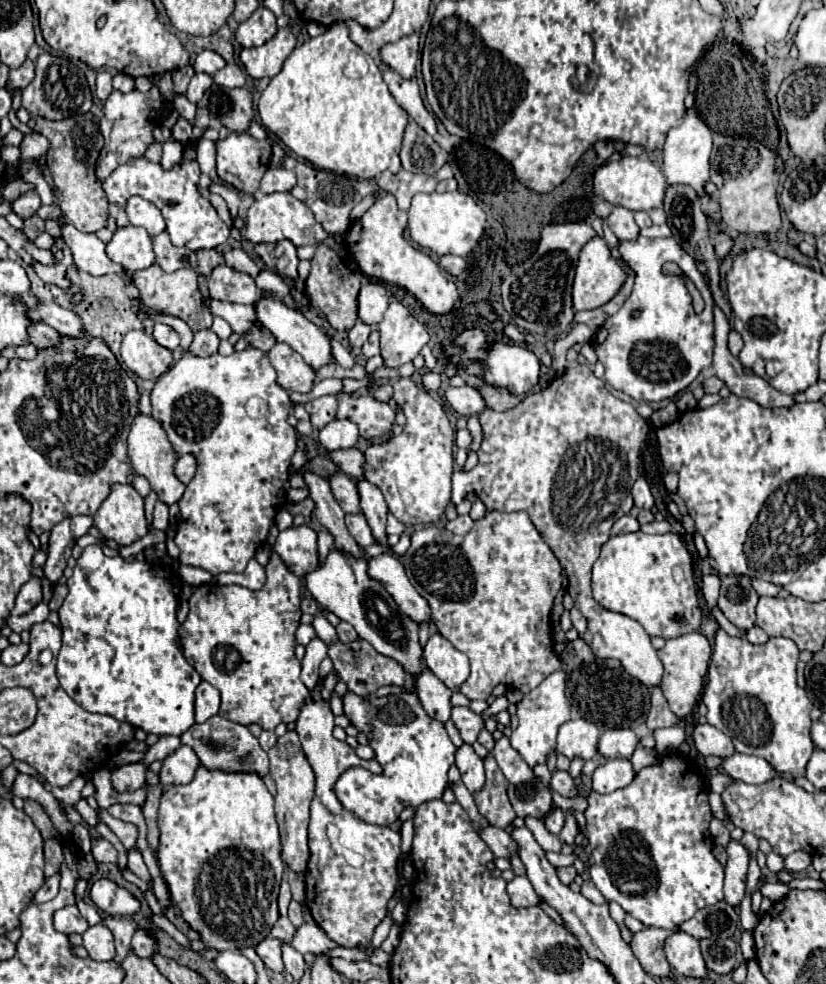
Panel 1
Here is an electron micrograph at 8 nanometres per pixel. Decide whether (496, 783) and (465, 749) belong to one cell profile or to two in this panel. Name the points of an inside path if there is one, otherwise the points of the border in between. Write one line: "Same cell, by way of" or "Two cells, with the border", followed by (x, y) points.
Two cells, with the border (473, 793), (479, 792), (484, 787), (485, 784), (485, 766), (483, 763), (483, 759)

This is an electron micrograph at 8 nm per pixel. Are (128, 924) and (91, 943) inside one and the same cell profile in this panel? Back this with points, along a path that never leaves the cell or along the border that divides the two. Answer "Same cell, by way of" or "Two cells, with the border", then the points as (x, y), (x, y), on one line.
Two cells, with the border (102, 923), (104, 924), (104, 926), (106, 926), (106, 928), (109, 928), (110, 932), (112, 932), (112, 934), (114, 935), (114, 959)

